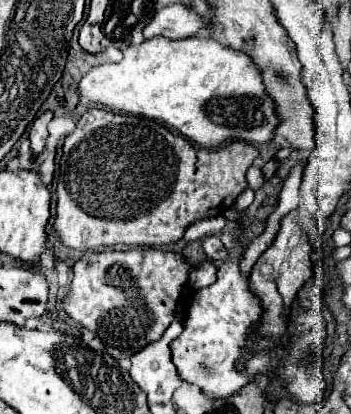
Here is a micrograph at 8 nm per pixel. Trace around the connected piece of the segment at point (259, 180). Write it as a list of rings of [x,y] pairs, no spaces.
[[[259,164],[251,166],[251,170],[247,172],[247,182],[249,182],[249,188],[253,188],[253,190],[259,190],[263,186],[265,180],[263,180],[263,174],[261,174]]]

